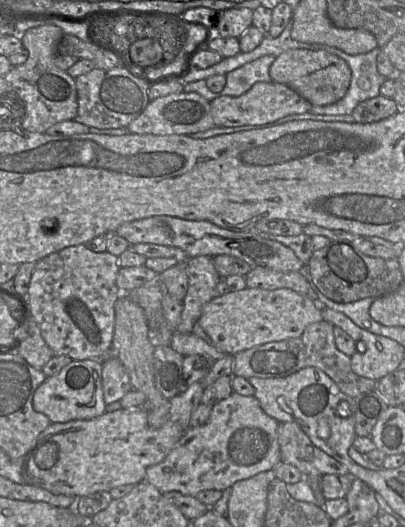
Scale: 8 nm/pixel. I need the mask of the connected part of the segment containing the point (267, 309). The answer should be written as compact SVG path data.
M246 287L212 298L203 307L198 323L217 350L234 356L255 346L299 337L308 325L322 320L322 307L291 289Z

